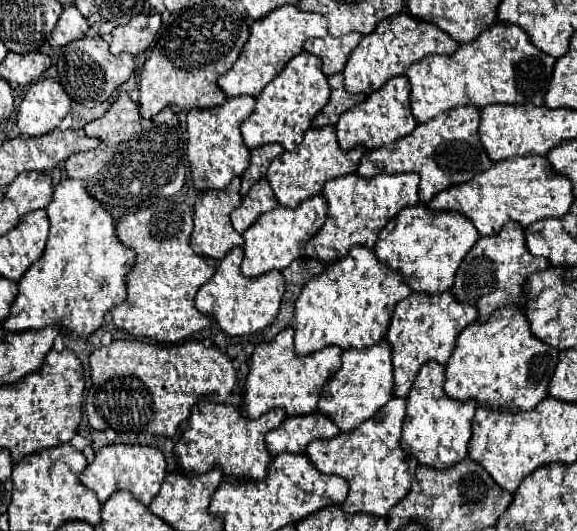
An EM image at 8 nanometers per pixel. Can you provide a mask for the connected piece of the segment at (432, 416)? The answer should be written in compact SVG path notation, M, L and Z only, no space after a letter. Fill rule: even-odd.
M428 361L426 365L422 365L406 399L406 417L402 425L402 449L414 455L420 465L428 465L440 471L466 457L468 441L472 437L472 415L476 411L474 401L460 403L446 397L442 385L444 367L436 361Z

